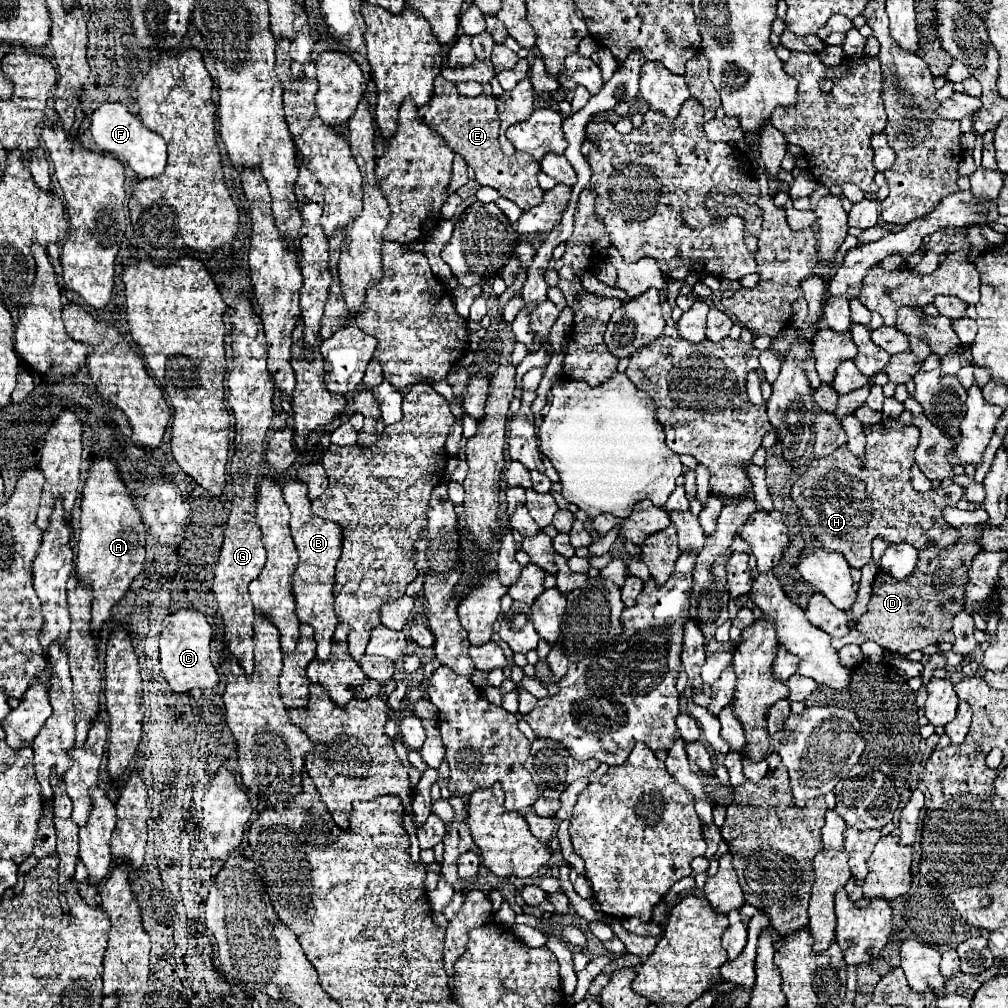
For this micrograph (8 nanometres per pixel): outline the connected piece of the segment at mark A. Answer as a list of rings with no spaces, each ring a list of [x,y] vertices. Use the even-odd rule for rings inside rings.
[[[110,458],[98,460],[90,468],[82,490],[80,540],[78,540],[78,582],[92,586],[92,630],[98,634],[110,618],[112,606],[126,596],[134,578],[144,570],[144,524],[134,508],[124,482],[118,476],[116,464]],[[94,536],[94,538],[92,538]]]

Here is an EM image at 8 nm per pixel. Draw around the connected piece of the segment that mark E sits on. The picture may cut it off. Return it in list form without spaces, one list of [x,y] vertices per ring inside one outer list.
[[[442,76],[434,80],[434,94],[428,104],[418,108],[418,116],[430,130],[438,132],[456,154],[460,154],[468,166],[474,168],[476,180],[480,186],[490,186],[502,192],[506,198],[514,200],[522,210],[528,210],[540,204],[542,188],[538,186],[536,174],[540,172],[540,162],[532,160],[526,152],[516,152],[512,156],[504,156],[498,146],[498,114],[496,114],[496,98],[494,96],[476,96],[466,98],[456,92],[456,86]]]

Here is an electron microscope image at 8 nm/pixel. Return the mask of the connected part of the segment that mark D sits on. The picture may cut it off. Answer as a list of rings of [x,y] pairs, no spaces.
[[[980,524],[980,526],[960,526],[960,528],[958,528],[958,530],[960,530],[960,542],[956,542],[952,548],[924,548],[924,550],[920,550],[920,552],[918,552],[918,554],[920,554],[920,556],[918,556],[918,564],[916,564],[916,568],[914,568],[912,576],[908,576],[906,580],[892,580],[888,574],[878,572],[876,578],[874,578],[874,584],[872,584],[872,598],[870,598],[870,602],[868,602],[868,610],[866,610],[866,614],[860,618],[856,630],[858,630],[860,634],[864,634],[866,638],[874,640],[876,644],[880,644],[882,648],[886,648],[886,650],[890,650],[890,652],[900,652],[900,654],[908,654],[908,652],[912,652],[912,650],[922,650],[922,648],[926,648],[928,644],[938,644],[938,632],[950,630],[952,618],[964,608],[962,602],[964,602],[964,580],[966,580],[966,570],[968,570],[968,564],[972,564],[974,554],[982,550],[982,548],[978,546],[980,528],[982,528],[982,526],[984,526],[984,524]]]

